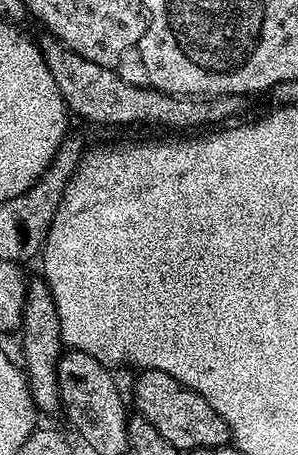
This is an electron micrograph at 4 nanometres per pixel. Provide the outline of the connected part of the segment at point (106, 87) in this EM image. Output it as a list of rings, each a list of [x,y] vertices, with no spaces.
[[[44,34],[44,37],[42,37],[41,40],[38,40],[38,47],[40,53],[42,54],[42,58],[46,62],[46,66],[50,70],[50,74],[54,74],[54,82],[58,82],[58,90],[60,91],[61,98],[64,100],[64,107],[67,108],[69,113],[72,113],[75,117],[76,115],[81,116],[82,119],[89,120],[92,124],[157,124],[160,128],[196,128],[192,130],[200,130],[203,129],[200,128],[203,124],[212,124],[208,126],[220,126],[225,122],[235,121],[237,118],[240,118],[235,118],[235,116],[242,115],[243,112],[247,110],[248,104],[250,104],[249,97],[246,96],[171,96],[170,94],[160,92],[158,89],[151,86],[131,84],[120,77],[119,71],[117,71],[116,68],[103,68],[94,62],[90,62],[86,58],[82,58],[78,54],[74,54],[74,50],[67,48],[61,40],[51,34]]]

